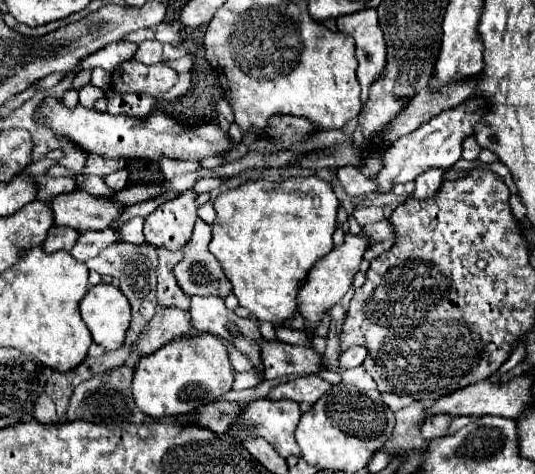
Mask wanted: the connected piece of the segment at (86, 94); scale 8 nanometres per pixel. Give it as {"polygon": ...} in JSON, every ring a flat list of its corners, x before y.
{"polygon":[[86,84,86,86,82,86,82,88,78,90,78,96,80,96,80,104,82,104,82,106,92,108,98,98,106,96,106,92,100,90,100,88,94,88,94,86,90,86,90,84]]}

